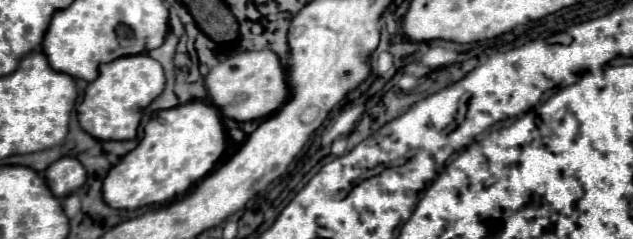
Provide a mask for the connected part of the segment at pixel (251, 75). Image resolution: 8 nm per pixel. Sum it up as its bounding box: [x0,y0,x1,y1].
[204,51,288,121]

